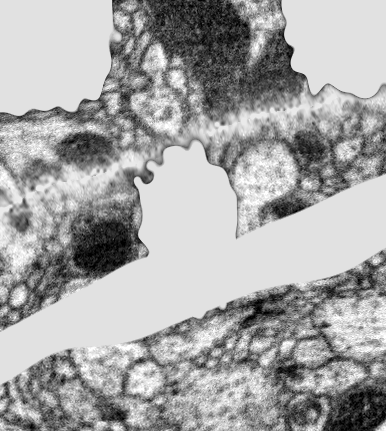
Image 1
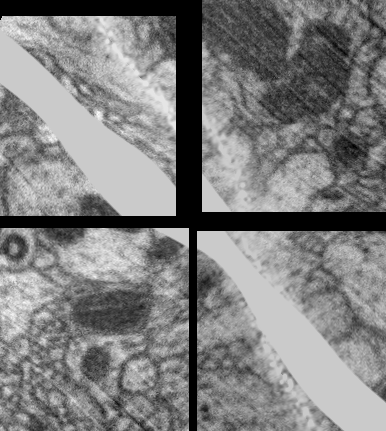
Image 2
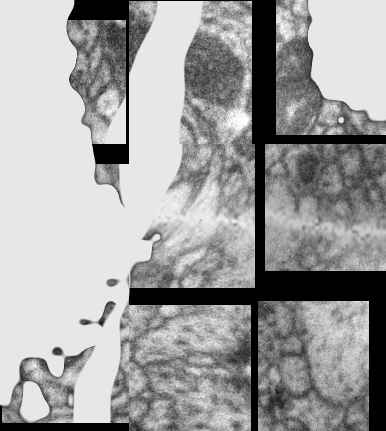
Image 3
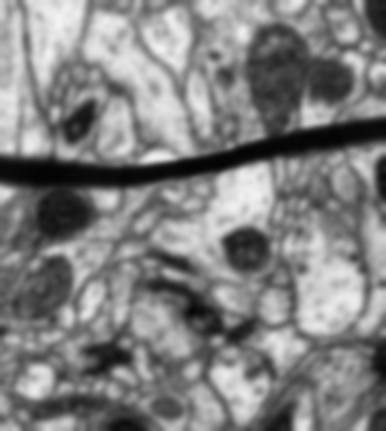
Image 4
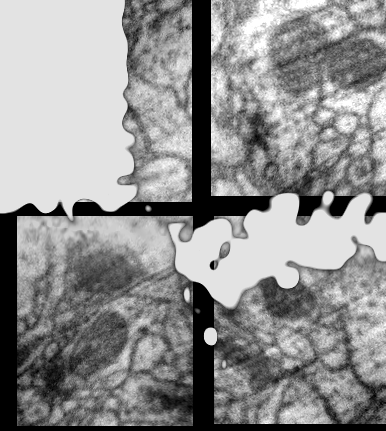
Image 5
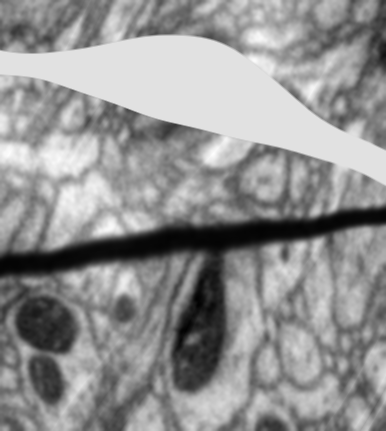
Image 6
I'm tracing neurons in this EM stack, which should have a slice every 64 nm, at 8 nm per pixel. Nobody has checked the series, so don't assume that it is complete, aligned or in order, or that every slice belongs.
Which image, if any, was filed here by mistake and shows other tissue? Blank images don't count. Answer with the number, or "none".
6

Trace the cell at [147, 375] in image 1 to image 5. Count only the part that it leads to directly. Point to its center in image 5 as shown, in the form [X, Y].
[150, 348]

